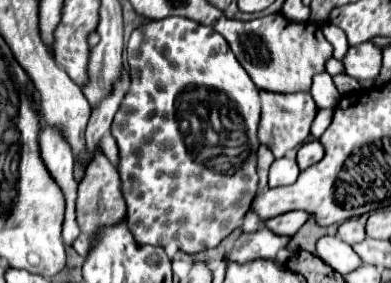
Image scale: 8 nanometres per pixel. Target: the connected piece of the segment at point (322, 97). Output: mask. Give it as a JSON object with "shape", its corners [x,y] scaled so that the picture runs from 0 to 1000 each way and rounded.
{"shape":[[[839,258],[803,265],[798,307],[793,307],[793,336],[808,357],[813,385],[829,385],[829,378],[849,385],[849,378],[859,378],[864,350],[870,350],[870,329],[859,322],[859,307],[849,293],[849,272]]]}

